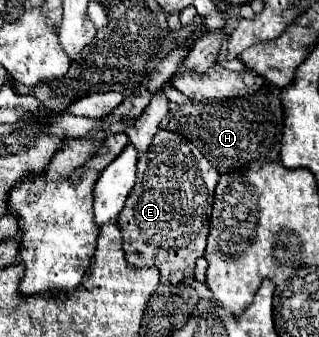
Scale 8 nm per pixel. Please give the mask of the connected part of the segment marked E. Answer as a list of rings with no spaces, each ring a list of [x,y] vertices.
[[[158,130],[146,154],[138,158],[136,184],[116,224],[122,232],[126,262],[136,268],[158,268],[170,282],[194,278],[194,262],[204,254],[218,170],[180,134]]]

